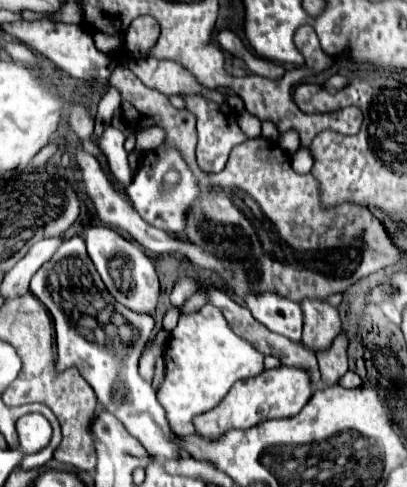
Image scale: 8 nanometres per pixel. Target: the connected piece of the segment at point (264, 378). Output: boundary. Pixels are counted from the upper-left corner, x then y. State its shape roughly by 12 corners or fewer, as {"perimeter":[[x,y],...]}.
{"perimeter":[[278,367],[236,381],[196,433],[292,417],[312,397],[310,375]]}

